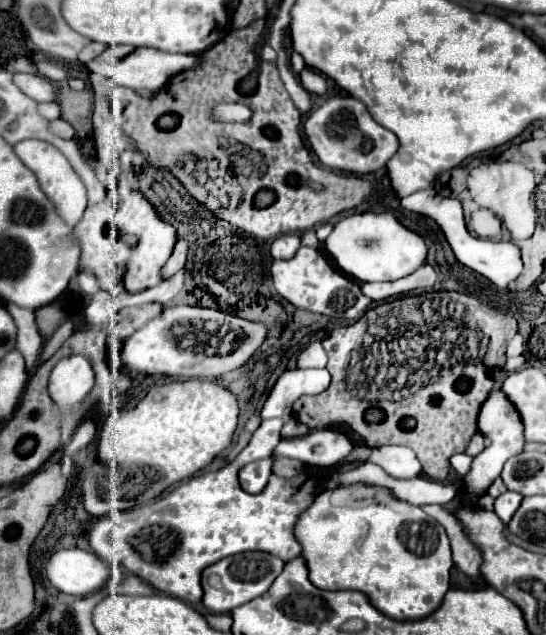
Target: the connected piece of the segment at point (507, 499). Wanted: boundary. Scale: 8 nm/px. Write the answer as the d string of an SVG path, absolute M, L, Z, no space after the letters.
M511 491L499 495L499 497L495 499L495 513L497 513L497 517L499 517L503 523L509 523L511 517L515 515L515 511L517 511L519 505L521 505L521 499L523 499L523 495L517 495L517 493L511 493Z

